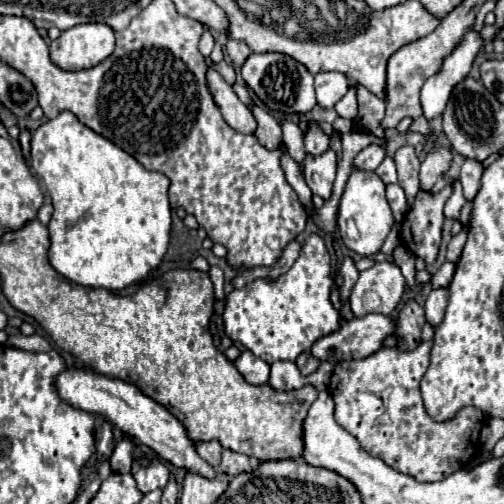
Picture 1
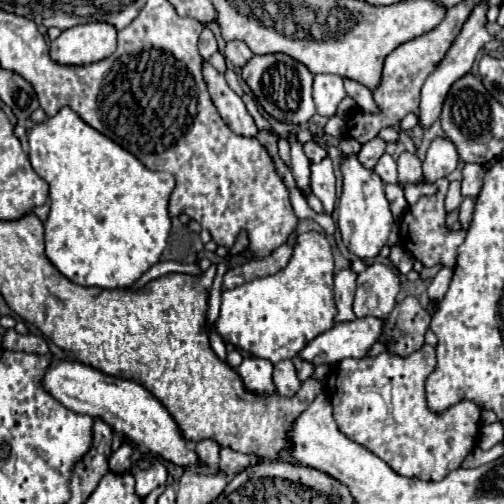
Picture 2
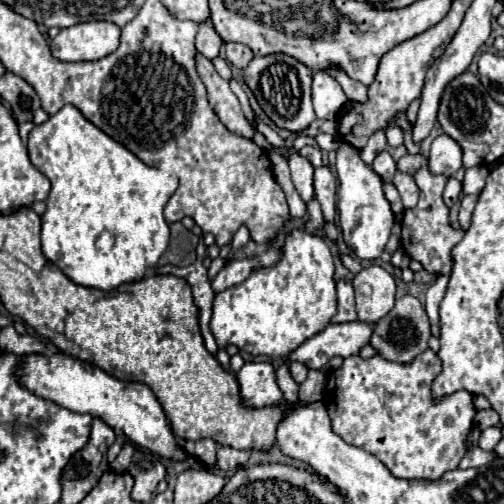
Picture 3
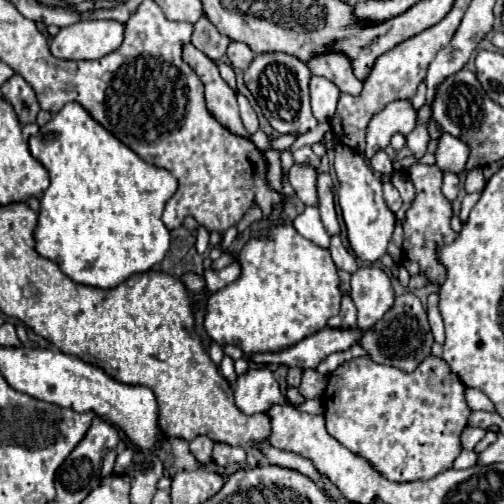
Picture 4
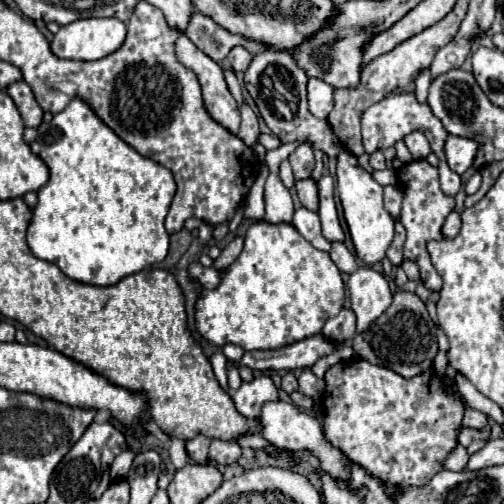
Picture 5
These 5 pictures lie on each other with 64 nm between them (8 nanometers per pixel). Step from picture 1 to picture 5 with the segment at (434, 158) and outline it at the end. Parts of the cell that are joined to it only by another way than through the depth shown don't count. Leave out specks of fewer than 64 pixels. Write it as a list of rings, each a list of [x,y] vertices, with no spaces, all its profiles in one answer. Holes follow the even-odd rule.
[[[448,136],[446,146],[444,146],[448,166],[456,174],[464,174],[472,166],[478,150],[480,150],[480,144],[476,144],[476,140],[462,138],[462,136]]]

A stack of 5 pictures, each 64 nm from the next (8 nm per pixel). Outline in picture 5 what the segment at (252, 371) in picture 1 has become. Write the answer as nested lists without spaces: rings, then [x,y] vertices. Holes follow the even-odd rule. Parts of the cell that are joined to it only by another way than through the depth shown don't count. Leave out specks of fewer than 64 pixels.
[[[256,376],[254,382],[250,384],[244,382],[242,388],[232,394],[232,402],[236,410],[248,420],[258,418],[262,404],[270,400],[278,400],[278,388],[268,376]]]

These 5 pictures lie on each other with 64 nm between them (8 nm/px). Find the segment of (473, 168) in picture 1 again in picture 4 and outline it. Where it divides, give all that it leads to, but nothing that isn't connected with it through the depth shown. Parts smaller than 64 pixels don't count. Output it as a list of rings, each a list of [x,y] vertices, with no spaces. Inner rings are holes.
[[[480,168],[468,172],[468,178],[466,178],[464,188],[466,188],[466,192],[480,192],[484,188],[484,176],[482,176],[482,170]]]

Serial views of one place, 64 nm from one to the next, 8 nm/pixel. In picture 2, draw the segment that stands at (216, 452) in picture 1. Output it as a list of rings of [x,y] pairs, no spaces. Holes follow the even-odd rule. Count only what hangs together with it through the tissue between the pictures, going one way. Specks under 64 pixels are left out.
[[[206,438],[206,440],[200,440],[196,444],[196,454],[198,454],[198,460],[208,466],[212,472],[218,472],[218,452],[220,452],[220,446],[218,442]]]

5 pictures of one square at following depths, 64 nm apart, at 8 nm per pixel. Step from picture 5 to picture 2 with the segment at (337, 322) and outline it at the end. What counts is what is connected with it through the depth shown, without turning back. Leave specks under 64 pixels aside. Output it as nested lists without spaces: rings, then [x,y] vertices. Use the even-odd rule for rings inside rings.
[[[348,268],[336,274],[334,278],[334,294],[336,294],[336,322],[346,322],[354,320],[352,312],[352,302],[354,302],[354,290],[356,290],[356,274]]]

